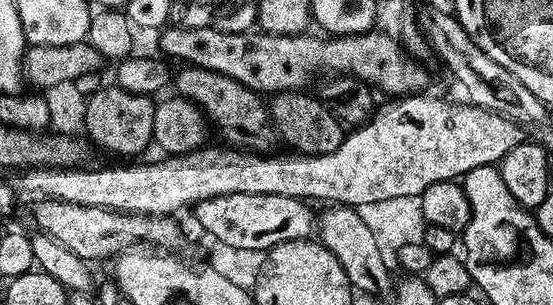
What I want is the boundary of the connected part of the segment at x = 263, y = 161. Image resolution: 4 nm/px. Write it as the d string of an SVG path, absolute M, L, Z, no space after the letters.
M421 93L419 95L402 95L399 97L389 98L388 103L384 103L373 110L372 116L366 122L359 124L355 129L349 130L344 136L342 145L338 145L338 149L334 149L334 153L322 153L321 155L302 155L299 153L287 153L288 155L276 155L277 153L257 153L251 149L237 149L231 145L219 145L220 147L211 147L205 145L199 147L197 151L190 151L186 155L169 155L161 158L161 163L136 163L140 161L132 161L129 167L96 167L93 171L88 171L84 167L38 167L28 169L23 172L24 175L20 179L19 190L21 192L29 191L30 194L36 195L40 199L57 199L58 201L70 201L74 205L82 205L83 207L101 207L110 211L119 211L122 215L166 215L175 216L175 211L180 211L183 207L188 209L195 208L196 204L206 201L210 197L222 197L230 193L262 193L263 195L273 195L274 197L294 197L295 199L303 199L305 201L313 201L312 199L321 199L324 205L339 205L342 207L354 207L361 209L366 205L373 205L374 202L389 200L394 197L405 197L409 195L421 195L424 190L430 188L435 182L446 182L448 180L459 180L466 173L470 173L470 169L478 169L482 165L499 164L502 157L506 157L506 153L510 153L510 149L514 149L514 145L525 142L525 132L514 121L510 121L506 117L502 117L498 113L494 113L490 109L482 109L481 107L473 107L467 101L461 103L448 104L444 99L431 99L431 94Z

